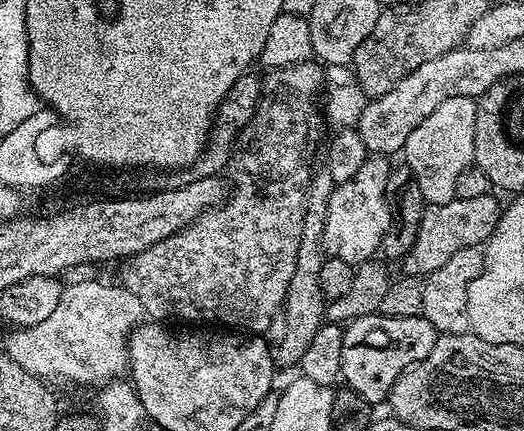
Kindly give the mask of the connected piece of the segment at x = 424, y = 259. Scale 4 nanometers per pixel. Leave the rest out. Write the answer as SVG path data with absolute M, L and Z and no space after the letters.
M488 194L474 197L471 201L452 199L443 205L428 204L419 221L415 245L401 261L401 266L406 270L404 272L411 277L427 276L445 265L448 258L459 250L487 243L495 233L495 225L499 225L503 210L502 204L497 204L493 198L492 194Z

